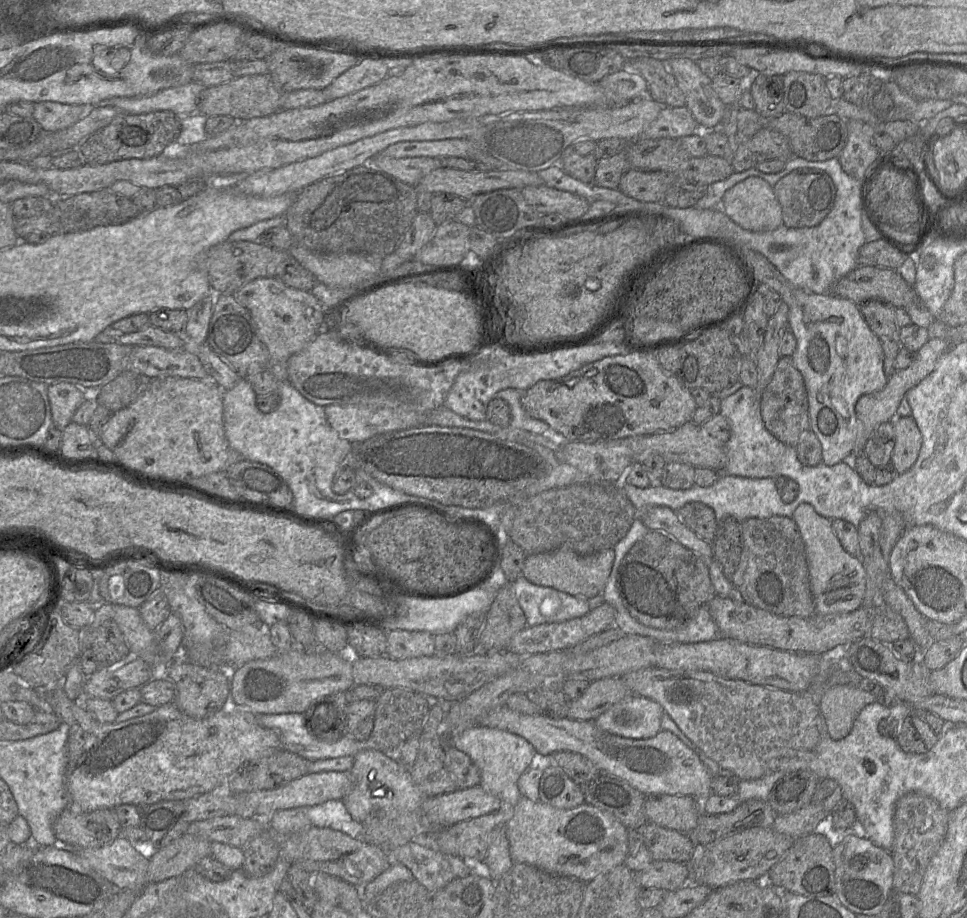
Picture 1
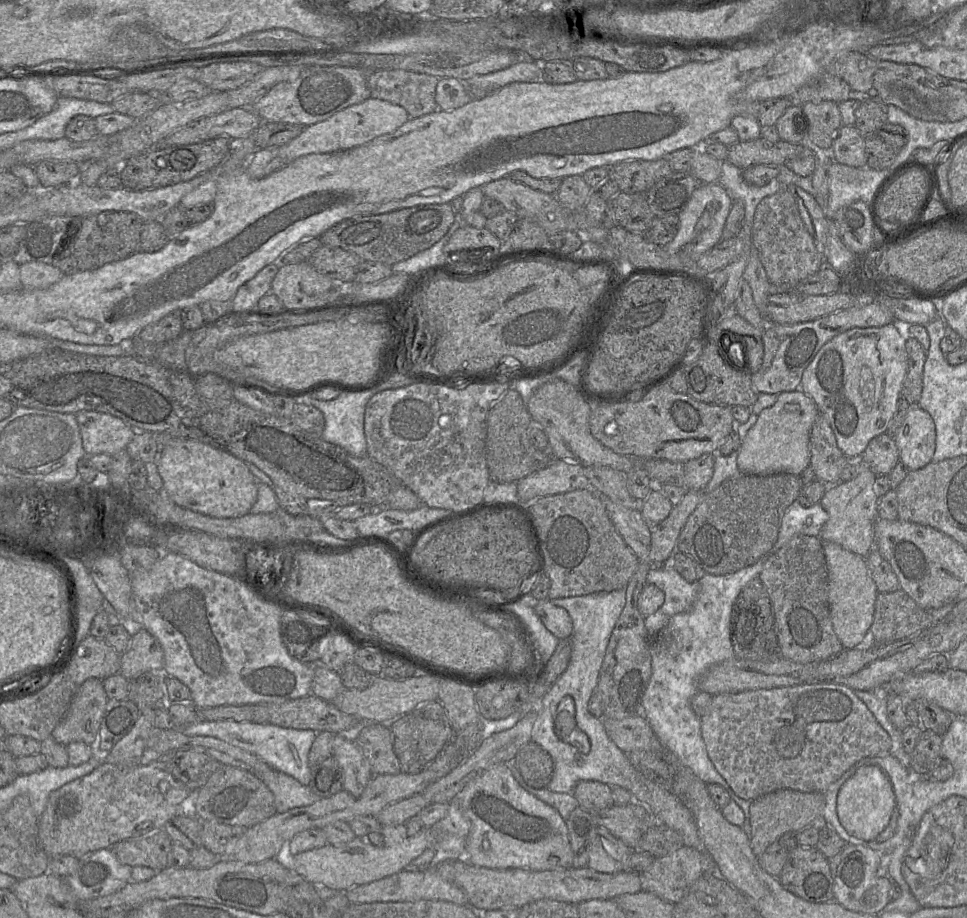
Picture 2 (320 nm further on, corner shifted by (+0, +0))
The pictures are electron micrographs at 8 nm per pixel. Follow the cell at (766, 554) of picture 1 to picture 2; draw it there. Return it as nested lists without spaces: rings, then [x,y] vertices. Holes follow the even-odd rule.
[[[793,536],[781,548],[773,550],[765,557],[759,577],[773,607],[781,656],[797,663],[809,663],[832,659],[845,649],[834,631],[831,620],[828,567],[819,536]]]

